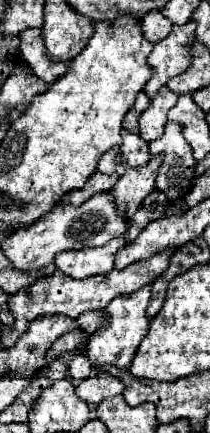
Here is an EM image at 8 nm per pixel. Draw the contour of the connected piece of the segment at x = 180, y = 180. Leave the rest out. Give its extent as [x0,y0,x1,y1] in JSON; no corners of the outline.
[149,123,194,201]

